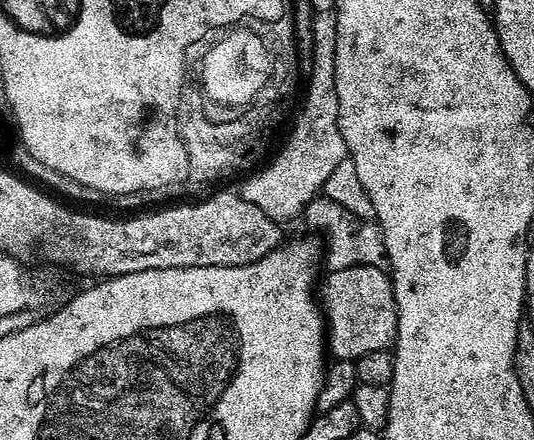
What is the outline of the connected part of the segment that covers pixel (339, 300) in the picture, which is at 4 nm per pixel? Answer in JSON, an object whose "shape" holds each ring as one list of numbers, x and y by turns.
{"shape":[[360,266,330,271,327,276,320,283,320,306,329,354,334,359,355,360,364,353,393,348,398,338,398,310,389,274,380,268]]}

